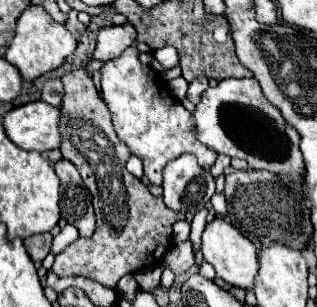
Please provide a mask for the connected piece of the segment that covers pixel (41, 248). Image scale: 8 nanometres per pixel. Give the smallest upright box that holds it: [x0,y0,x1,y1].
[24,233,52,261]

